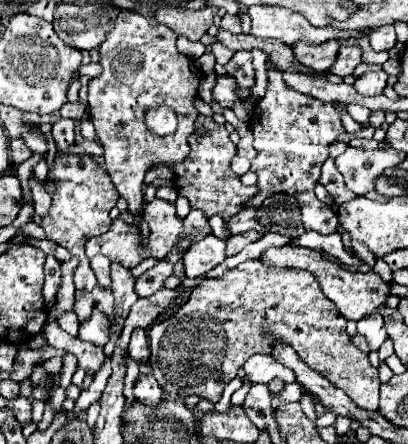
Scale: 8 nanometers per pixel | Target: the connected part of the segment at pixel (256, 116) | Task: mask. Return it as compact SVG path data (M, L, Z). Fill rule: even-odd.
M268 70L268 88L266 96L260 100L260 106L256 104L252 118L250 118L250 128L254 132L254 148L258 156L252 160L252 172L258 176L258 188L260 192L250 200L248 206L258 206L262 204L268 196L274 192L274 182L278 182L278 174L282 182L290 182L296 192L298 186L306 188L310 182L318 178L318 170L322 168L324 160L328 158L328 146L338 140L338 136L344 132L341 115L334 110L332 104L324 104L312 96L294 92L288 88L280 72ZM290 174L302 176L298 180L290 180Z

